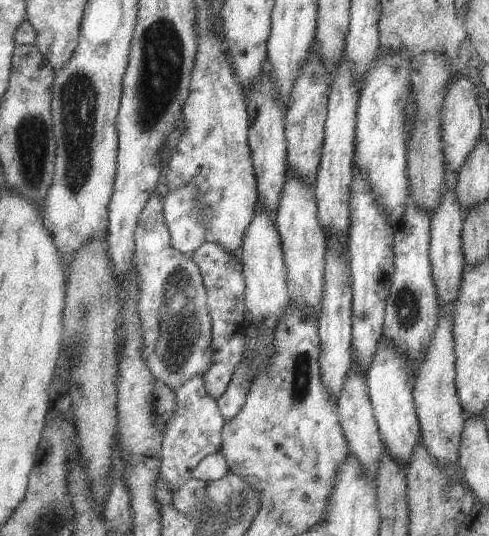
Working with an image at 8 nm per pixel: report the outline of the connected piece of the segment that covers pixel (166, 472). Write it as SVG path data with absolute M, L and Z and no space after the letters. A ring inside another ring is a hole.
M196 374L193 379L184 382L180 388L171 388L176 402L176 410L170 416L168 426L163 429L163 460L161 476L172 488L184 488L192 477L192 472L209 455L217 454L223 448L223 431L227 421L220 412L219 402L207 392L204 374Z

